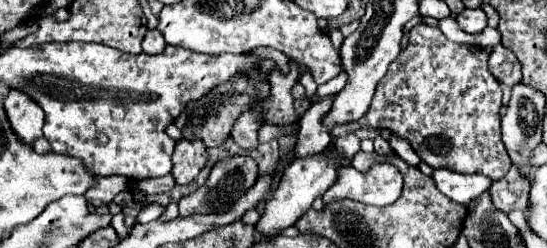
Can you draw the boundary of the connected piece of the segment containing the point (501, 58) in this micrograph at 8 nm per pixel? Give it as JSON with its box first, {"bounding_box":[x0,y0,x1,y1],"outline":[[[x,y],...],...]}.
{"bounding_box":[490,43,522,87],"outline":[[[498,43],[496,47],[492,47],[492,51],[490,51],[490,73],[498,81],[506,83],[508,87],[516,85],[522,79],[520,63],[518,63],[516,55],[510,53],[502,43]]]}

